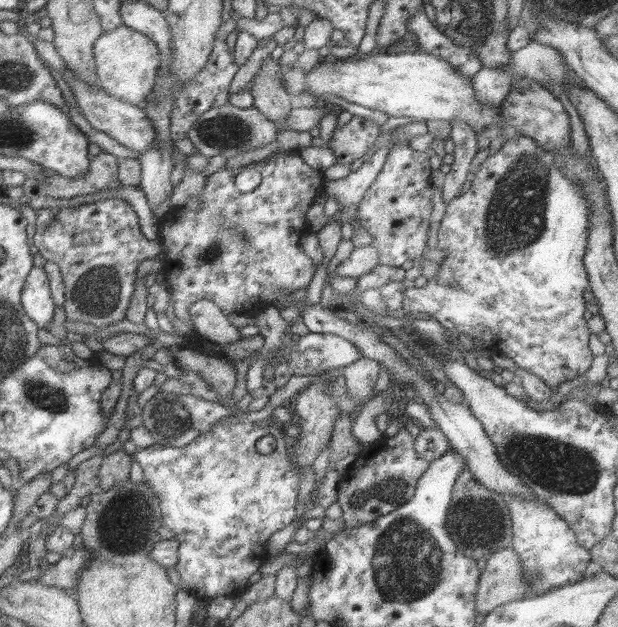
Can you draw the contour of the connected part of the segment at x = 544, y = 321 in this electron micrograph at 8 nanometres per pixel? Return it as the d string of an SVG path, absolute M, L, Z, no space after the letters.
M517 135L504 142L503 148L480 165L481 168L473 181L470 181L466 188L451 200L446 206L446 213L439 224L436 248L445 250L445 259L441 261L441 267L433 279L429 279L425 287L417 289L405 289L403 310L410 315L418 312L427 312L433 316L446 329L452 333L467 334L475 342L482 341L489 346L490 350L505 350L502 355L512 359L517 366L539 376L545 385L557 388L562 383L567 383L577 377L585 377L585 373L591 368L594 356L589 349L590 330L588 321L583 317L585 312L584 290L590 285L589 274L585 270L583 259L587 251L587 237L589 237L589 213L593 208L589 206L589 200L583 192L583 186L575 178L567 178L561 172L561 166L555 162L555 156L540 148L539 144L529 136Z

